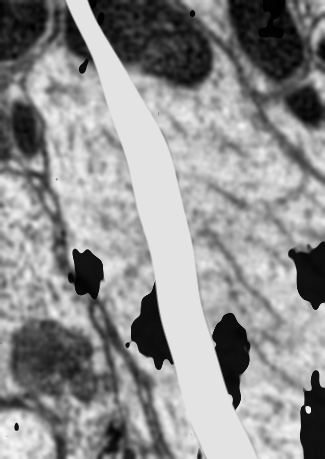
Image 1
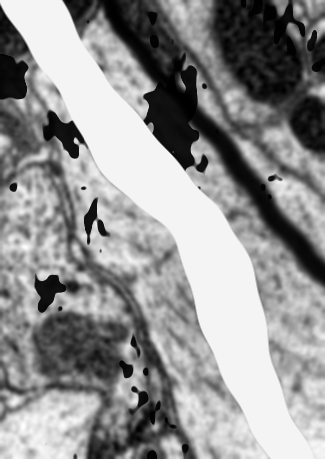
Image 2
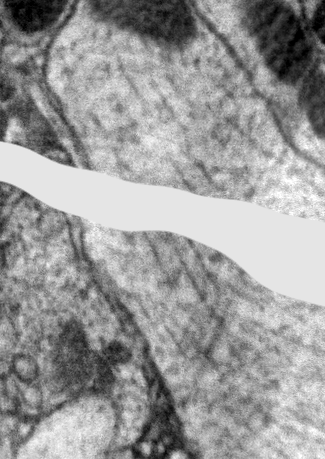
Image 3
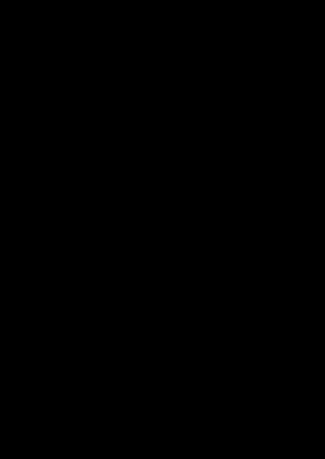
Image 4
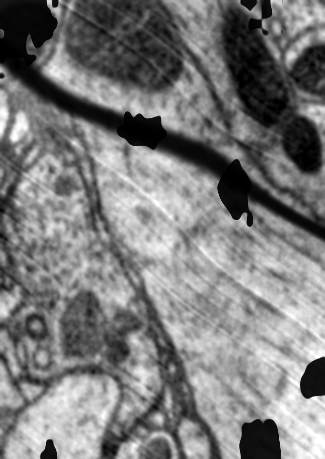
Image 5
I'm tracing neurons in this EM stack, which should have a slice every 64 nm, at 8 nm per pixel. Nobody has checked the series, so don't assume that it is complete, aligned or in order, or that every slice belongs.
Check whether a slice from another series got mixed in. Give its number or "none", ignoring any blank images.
none

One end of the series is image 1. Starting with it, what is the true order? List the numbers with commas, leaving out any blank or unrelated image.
1, 2, 5, 3

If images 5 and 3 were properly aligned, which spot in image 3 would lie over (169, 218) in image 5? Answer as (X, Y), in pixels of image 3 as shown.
(150, 261)

